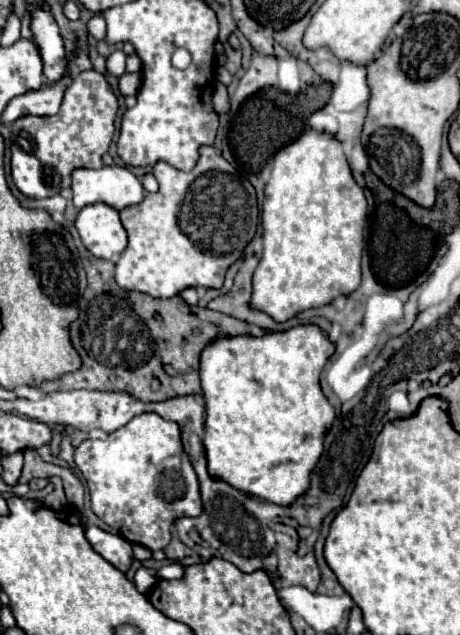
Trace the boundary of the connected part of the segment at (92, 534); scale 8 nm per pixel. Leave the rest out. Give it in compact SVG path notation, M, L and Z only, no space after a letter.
M81 516L81 524L85 526L85 538L93 546L93 550L99 552L107 562L111 562L121 572L127 572L127 568L133 560L131 544L125 538L121 538L119 534L109 534L109 532L93 526L87 520L87 516Z

